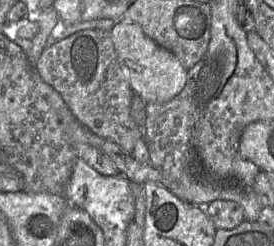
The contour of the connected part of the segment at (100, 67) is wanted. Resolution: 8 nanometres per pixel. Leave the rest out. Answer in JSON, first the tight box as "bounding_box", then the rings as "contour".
{"bounding_box":[35,29,143,154],"contour":[[[86,29],[76,32],[51,46],[46,46],[35,64],[43,81],[52,86],[62,97],[74,117],[94,134],[109,139],[131,154],[143,129],[131,116],[133,90],[116,53],[110,31]]]}

